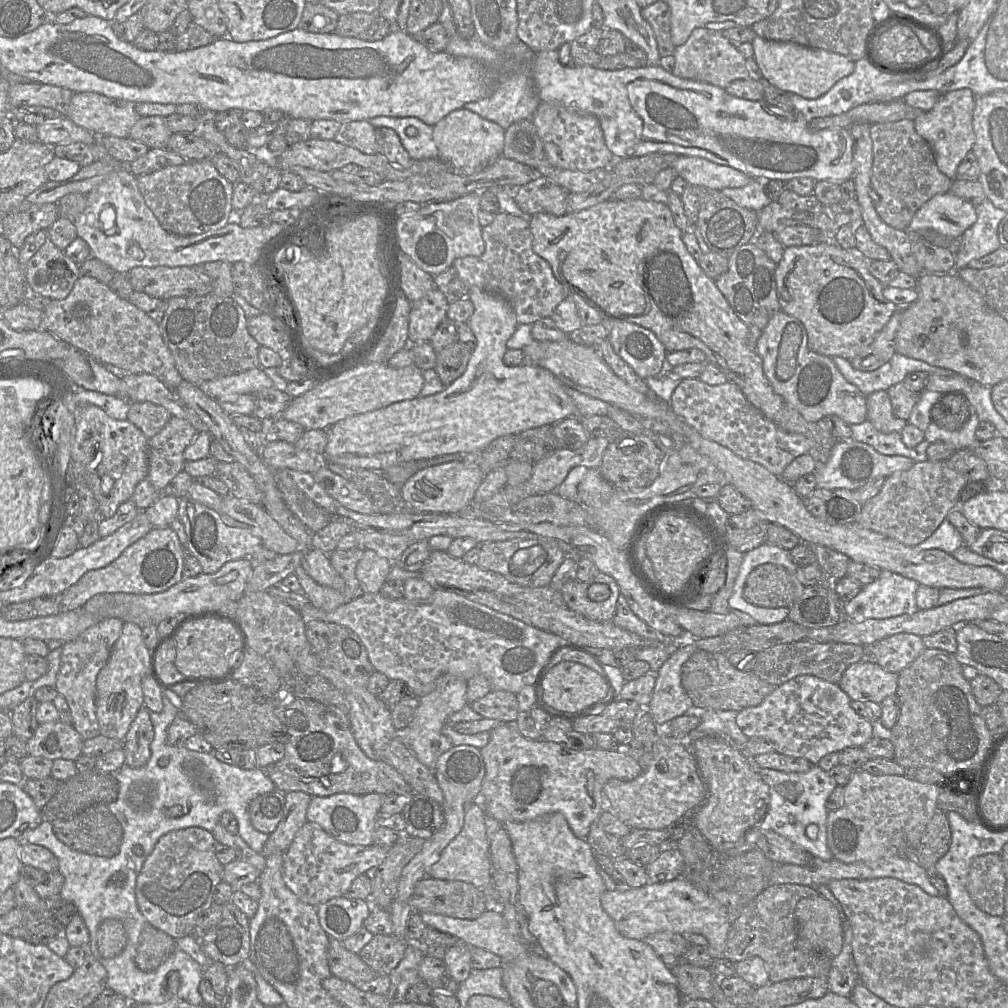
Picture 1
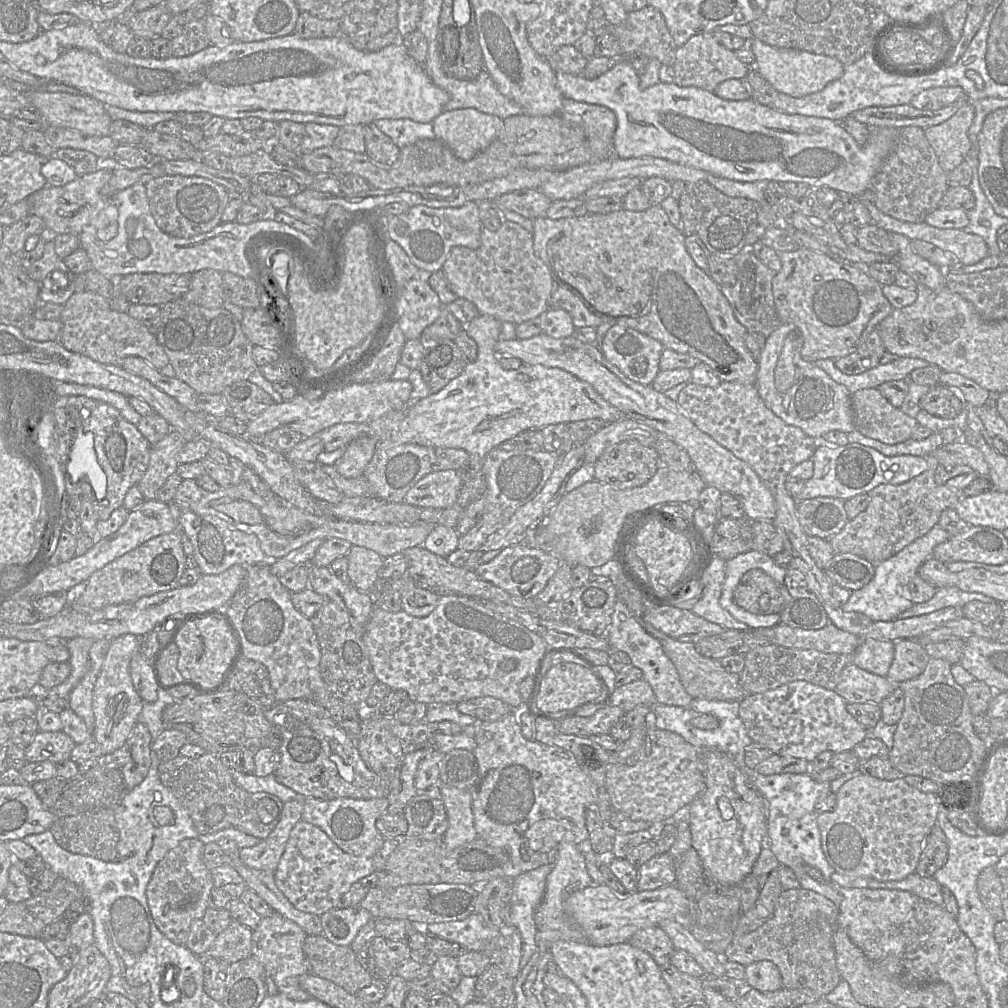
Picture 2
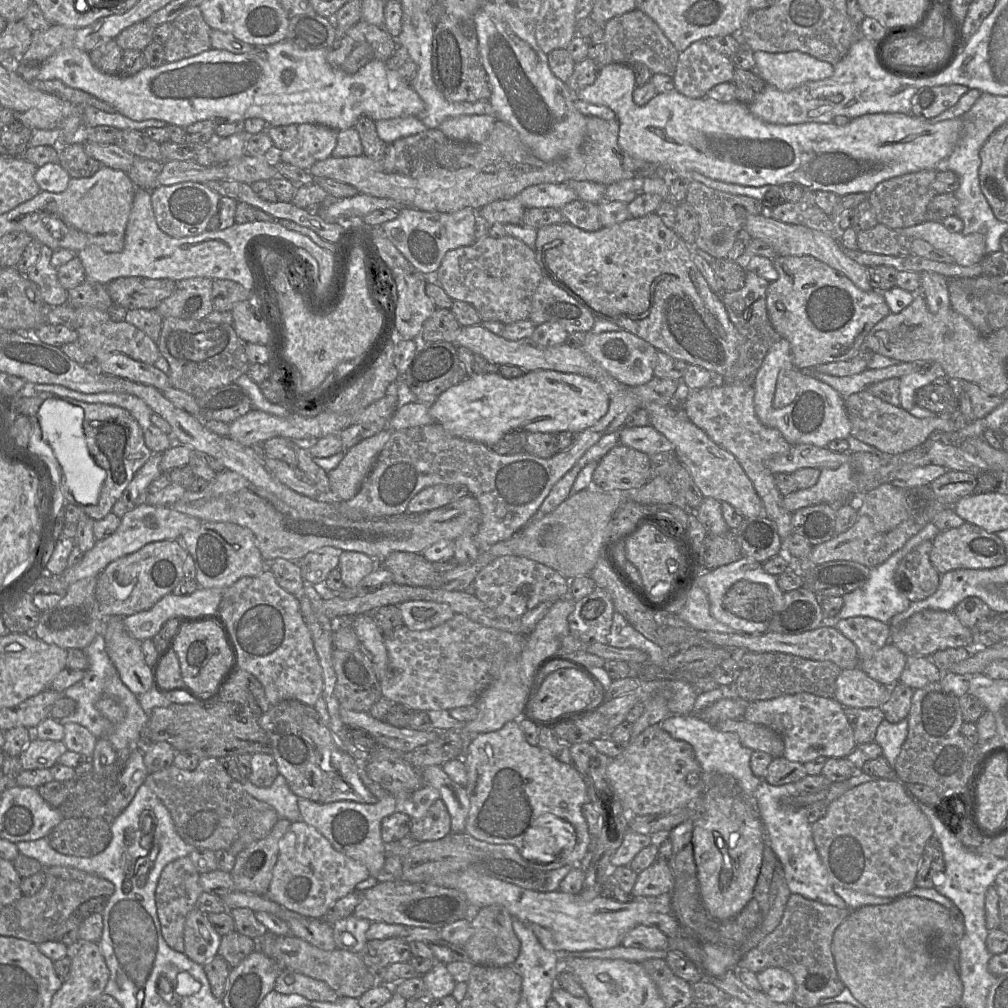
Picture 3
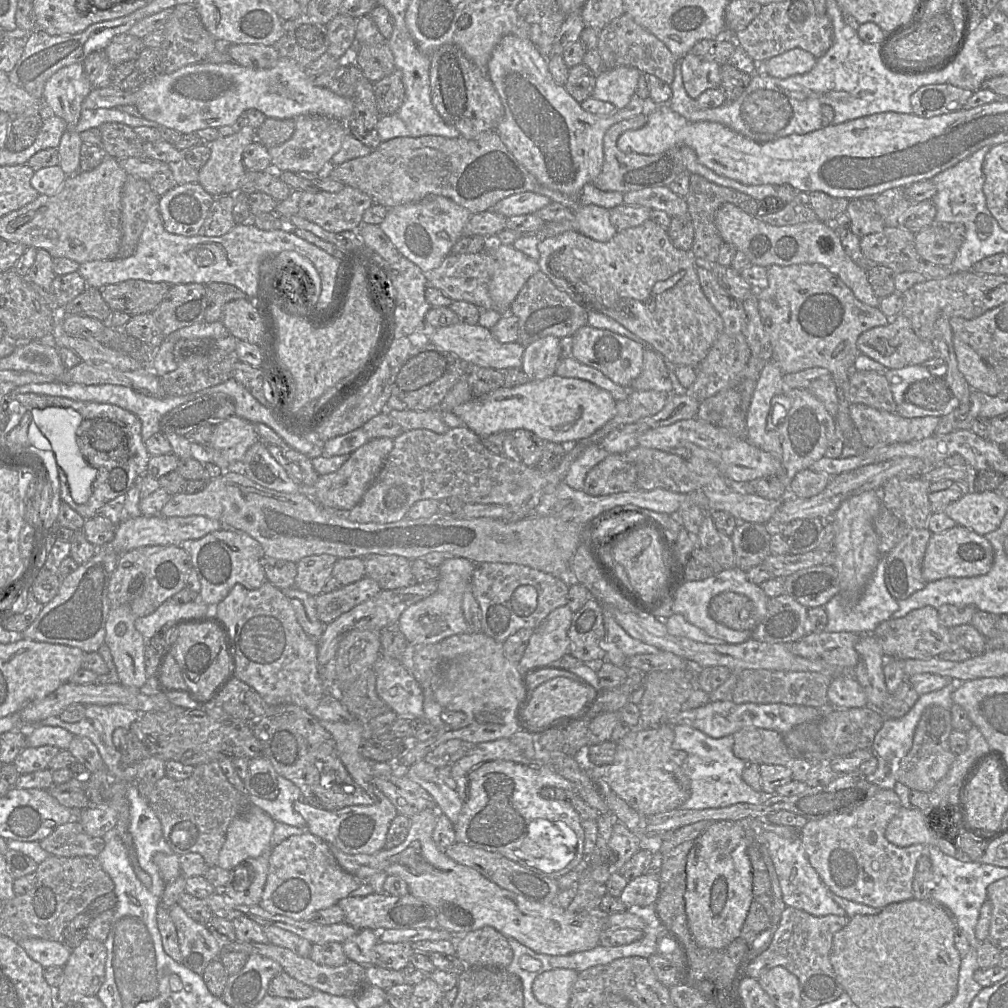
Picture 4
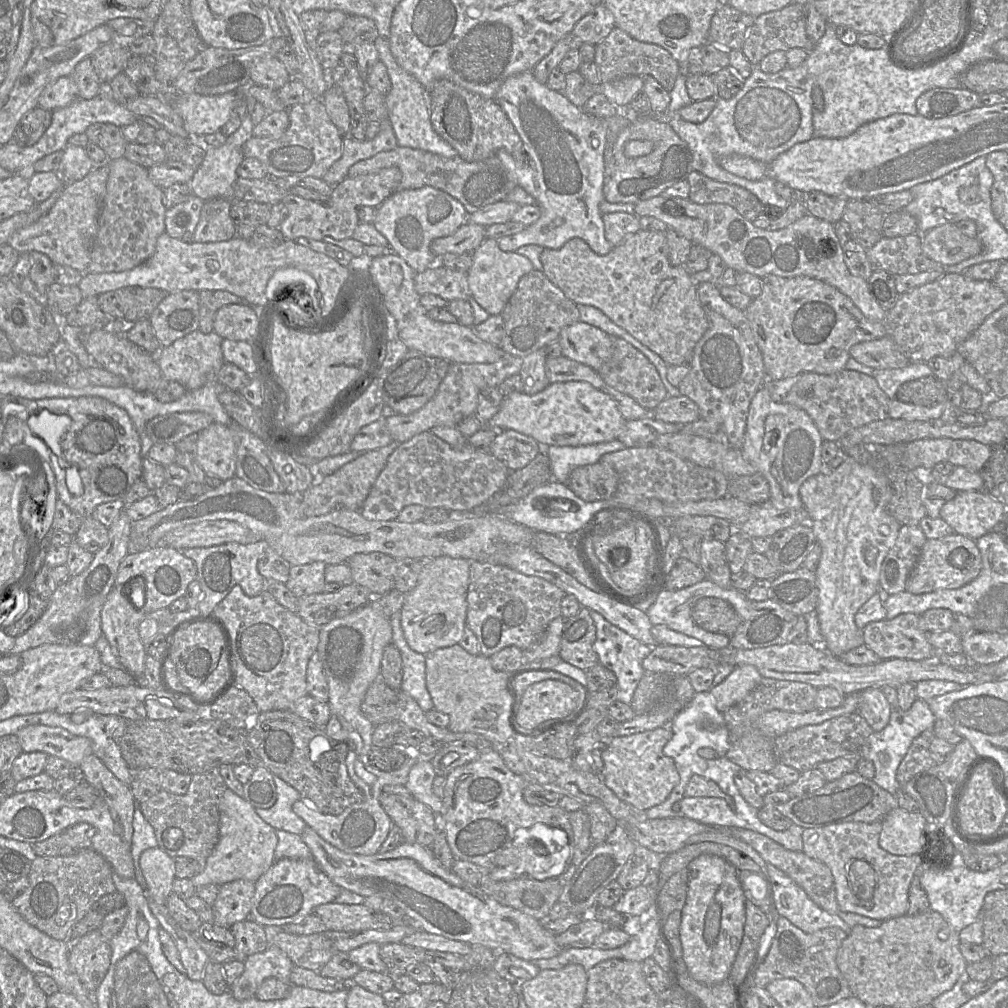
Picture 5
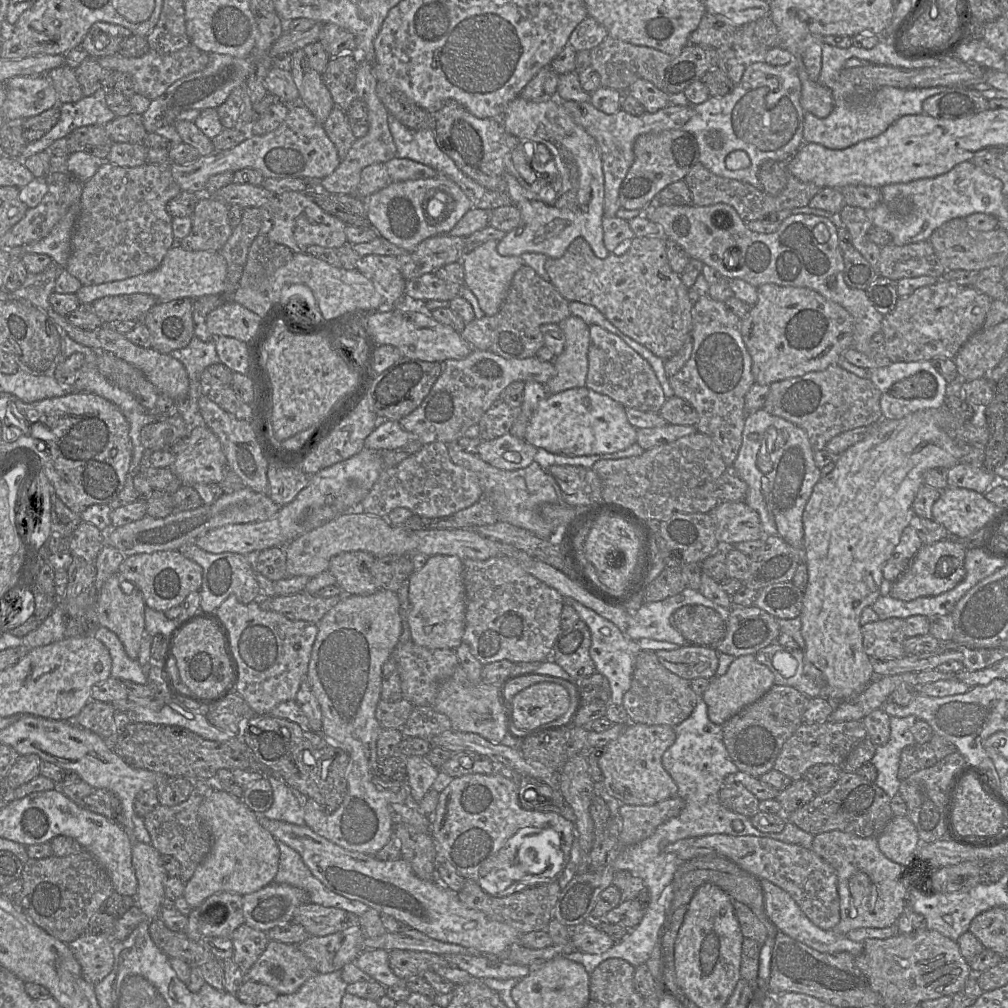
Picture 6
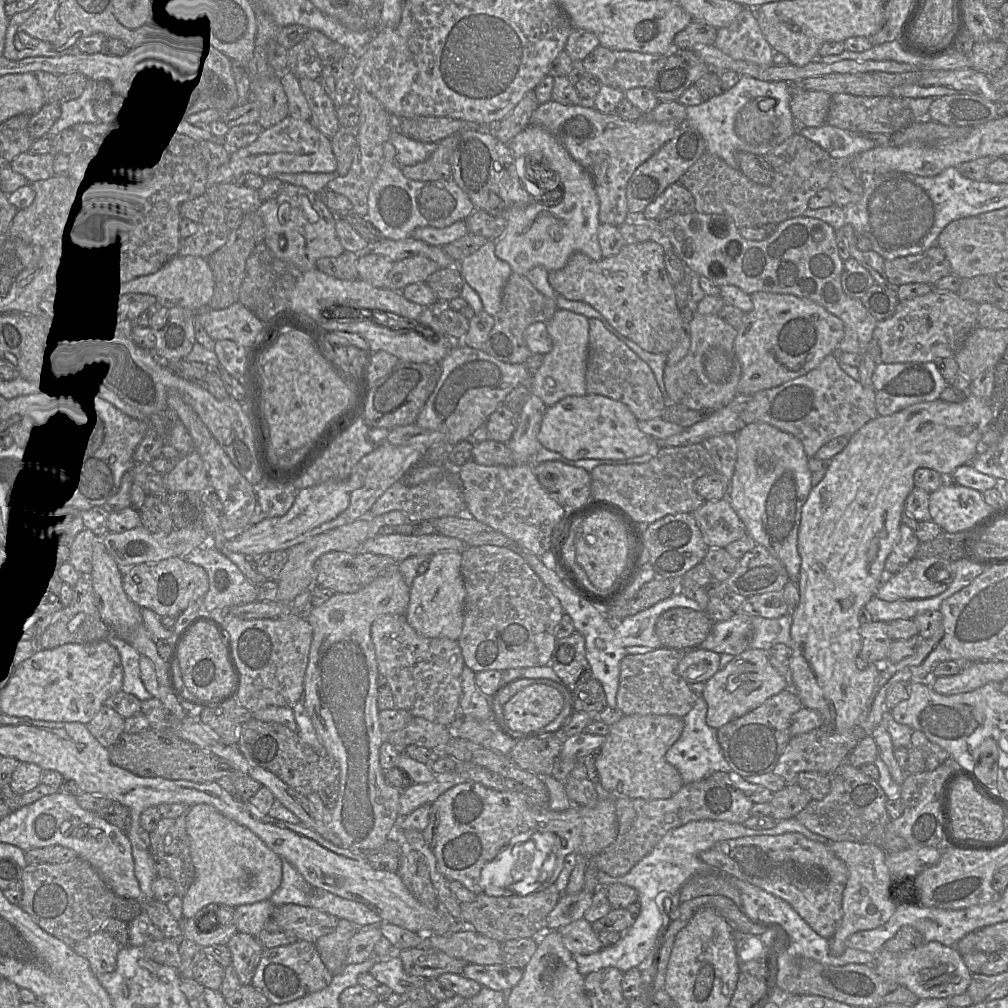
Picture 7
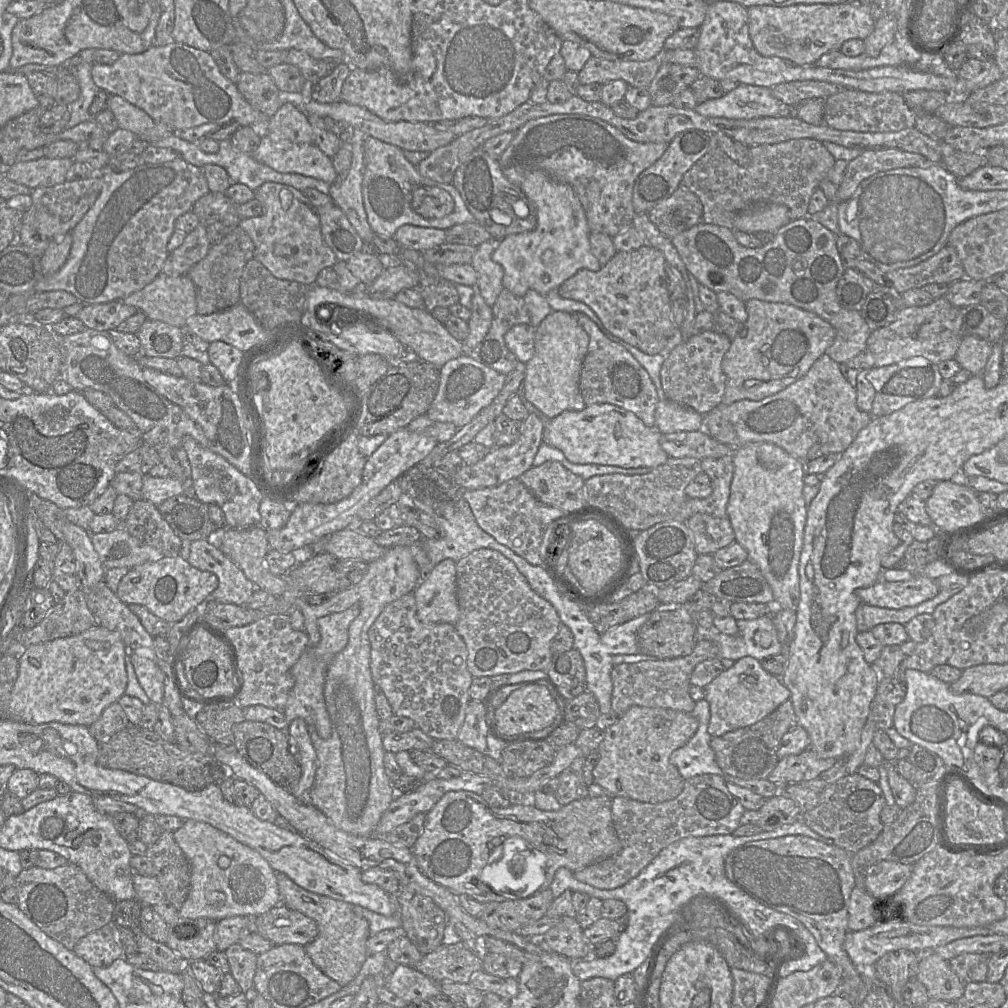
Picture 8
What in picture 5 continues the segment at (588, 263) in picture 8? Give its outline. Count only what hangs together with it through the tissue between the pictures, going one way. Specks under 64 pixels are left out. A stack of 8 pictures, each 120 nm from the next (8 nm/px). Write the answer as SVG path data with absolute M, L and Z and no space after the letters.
M532 71L508 77L499 87L495 100L520 137L524 149L524 161L518 161L505 149L499 149L496 155L514 176L517 186L530 194L541 210L540 218L535 223L526 226L518 233L498 239L499 248L505 252L515 252L522 246L536 244L544 248L560 249L570 239L581 238L595 253L608 254L613 246L605 237L603 214L599 209L600 203L604 200L605 183L604 118L592 116L583 108L575 106L561 91L551 90L546 84L537 81Z

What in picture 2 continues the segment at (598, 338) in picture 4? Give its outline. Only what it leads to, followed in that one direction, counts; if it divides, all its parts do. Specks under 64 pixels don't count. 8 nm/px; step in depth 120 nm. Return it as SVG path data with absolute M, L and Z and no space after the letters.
M613 325L606 333L600 350L605 359L625 376L639 384L650 386L660 372L659 361L664 347L657 340L623 325Z

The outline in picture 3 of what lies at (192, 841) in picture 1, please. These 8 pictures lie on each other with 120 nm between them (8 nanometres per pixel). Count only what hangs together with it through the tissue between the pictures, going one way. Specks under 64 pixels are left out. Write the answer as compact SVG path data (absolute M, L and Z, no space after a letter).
M186 856L168 863L158 880L155 891L156 912L160 923L162 937L168 946L184 952L184 924L187 914L196 908L197 900L203 889L200 885L200 873L192 860Z

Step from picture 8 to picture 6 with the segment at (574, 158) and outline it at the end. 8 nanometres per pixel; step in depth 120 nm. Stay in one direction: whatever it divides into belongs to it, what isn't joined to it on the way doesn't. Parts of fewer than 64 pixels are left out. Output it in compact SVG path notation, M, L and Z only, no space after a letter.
M561 102L574 122L592 136L599 146L604 174L604 217L606 218L615 217L621 208L619 190L635 159L633 150L635 140L642 134L673 129L681 130L692 116L692 106L694 106L691 104L686 106L668 105L655 113L646 111L643 115L634 116L621 109L615 114L605 114L597 110L589 102Z

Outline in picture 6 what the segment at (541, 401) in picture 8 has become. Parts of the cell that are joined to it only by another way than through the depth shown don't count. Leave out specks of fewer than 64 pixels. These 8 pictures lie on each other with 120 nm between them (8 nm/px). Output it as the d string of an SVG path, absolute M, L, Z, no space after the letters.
M570 315L560 323L565 335L565 346L561 354L553 359L555 375L544 384L548 395L556 394L571 388L580 388L586 386L586 377L588 373L588 350L590 344L589 326L578 316Z

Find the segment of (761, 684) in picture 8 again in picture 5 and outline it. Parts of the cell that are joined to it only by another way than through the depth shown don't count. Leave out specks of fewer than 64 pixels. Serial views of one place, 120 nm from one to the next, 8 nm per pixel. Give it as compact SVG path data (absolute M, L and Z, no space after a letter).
M752 665L735 666L733 672L719 685L712 686L712 694L718 711L724 713L729 707L744 699L762 680Z

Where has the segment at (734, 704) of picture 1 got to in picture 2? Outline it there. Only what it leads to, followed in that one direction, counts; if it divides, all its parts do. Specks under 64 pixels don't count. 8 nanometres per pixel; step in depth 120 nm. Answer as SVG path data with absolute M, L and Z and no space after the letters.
M643 623L646 631L657 639L665 654L674 664L681 684L693 699L742 701L747 695L740 683L740 674L727 672L719 660L714 660L701 655L695 648L695 644L681 642L655 629L649 623Z

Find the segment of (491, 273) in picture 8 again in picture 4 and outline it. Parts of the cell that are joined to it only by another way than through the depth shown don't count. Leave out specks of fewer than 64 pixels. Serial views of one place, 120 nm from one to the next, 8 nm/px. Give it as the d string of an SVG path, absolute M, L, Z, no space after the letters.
M491 241L486 250L495 262L495 270L488 284L489 295L495 309L501 314L510 311L517 295L535 273L540 271L538 261L512 246Z

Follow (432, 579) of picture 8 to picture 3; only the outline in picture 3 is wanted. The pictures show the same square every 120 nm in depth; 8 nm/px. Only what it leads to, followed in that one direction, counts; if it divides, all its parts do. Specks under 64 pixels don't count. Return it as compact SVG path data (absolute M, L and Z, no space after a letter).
M408 600L400 603L399 609L403 624L414 631L435 628L455 614L448 604L435 601Z

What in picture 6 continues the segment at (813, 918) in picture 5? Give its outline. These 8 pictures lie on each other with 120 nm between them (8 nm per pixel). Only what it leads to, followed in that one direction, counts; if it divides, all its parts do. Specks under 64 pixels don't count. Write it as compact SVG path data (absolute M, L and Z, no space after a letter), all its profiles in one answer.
M760 879L760 882L764 894L765 911L771 922L786 935L819 952L828 954L849 952L853 956L858 956L863 951L863 942L866 939L887 939L899 933L897 922L886 928L858 928L846 935L841 935L834 930L823 930L809 920L789 893L766 879Z

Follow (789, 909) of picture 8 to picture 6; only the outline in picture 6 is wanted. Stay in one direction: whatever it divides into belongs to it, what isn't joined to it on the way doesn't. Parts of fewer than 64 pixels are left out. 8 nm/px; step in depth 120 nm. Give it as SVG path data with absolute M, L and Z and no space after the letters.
M711 834L678 840L667 845L665 852L674 853L680 861L705 855L725 857L758 879L766 879L789 893L817 927L832 930L839 923L840 904L836 871L811 849L767 837Z

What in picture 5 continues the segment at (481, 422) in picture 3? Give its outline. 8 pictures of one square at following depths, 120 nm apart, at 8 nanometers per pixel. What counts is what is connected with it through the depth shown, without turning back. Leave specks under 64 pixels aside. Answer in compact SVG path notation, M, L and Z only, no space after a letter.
M567 381L551 383L534 395L509 394L486 427L515 430L531 436L542 446L582 446L617 439L625 423L616 402L607 393L585 381Z

